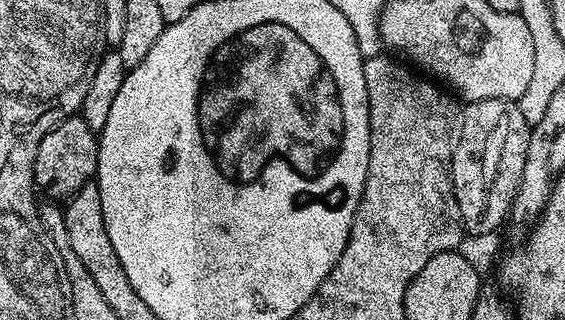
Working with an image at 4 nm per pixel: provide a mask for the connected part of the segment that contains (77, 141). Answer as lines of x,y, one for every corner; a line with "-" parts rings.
80,115
64,119
52,131
40,139
40,147
36,147
36,163
34,164
34,183
39,190
47,193
49,200
62,203
74,196
86,181
95,180
98,171
98,138
95,130
84,123

